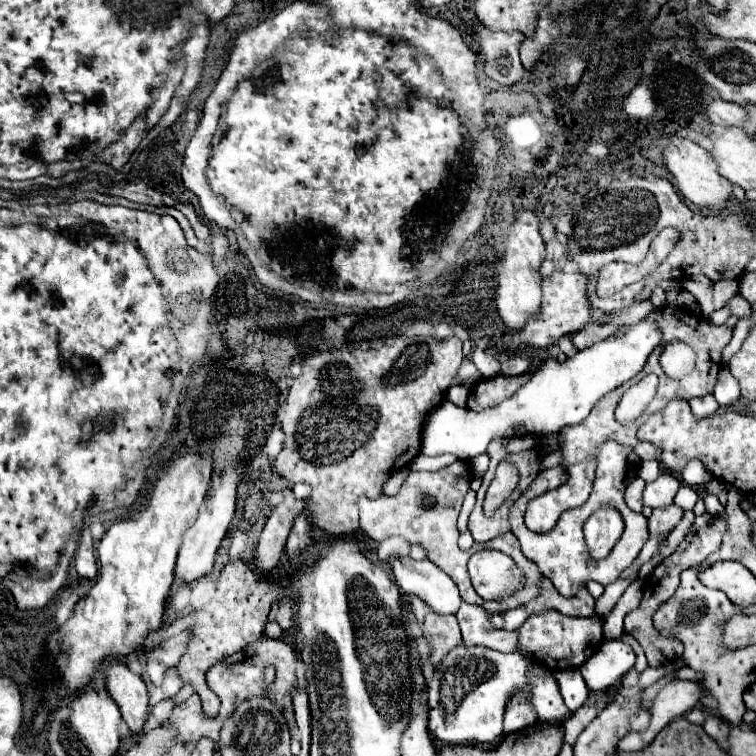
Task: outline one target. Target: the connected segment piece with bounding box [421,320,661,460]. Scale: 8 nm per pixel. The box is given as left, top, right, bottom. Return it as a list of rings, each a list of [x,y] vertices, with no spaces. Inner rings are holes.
[[[641,320],[637,324],[625,326],[623,336],[611,336],[583,352],[577,352],[573,358],[565,362],[547,360],[541,364],[535,374],[529,378],[525,386],[517,390],[515,396],[501,402],[497,408],[487,408],[483,412],[461,410],[449,400],[443,402],[441,408],[435,408],[423,426],[423,446],[421,454],[425,456],[441,456],[455,454],[459,460],[471,460],[477,454],[487,450],[491,438],[511,438],[519,434],[549,434],[559,432],[565,426],[583,422],[595,402],[621,386],[623,382],[637,376],[637,372],[645,366],[647,356],[655,346],[661,344],[661,332],[649,320]]]

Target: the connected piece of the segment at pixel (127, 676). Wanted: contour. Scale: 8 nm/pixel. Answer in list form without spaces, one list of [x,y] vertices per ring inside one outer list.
[[[109,660],[105,672],[107,672],[109,696],[119,706],[121,716],[129,726],[129,730],[141,736],[145,728],[145,718],[149,714],[145,682],[119,660]]]

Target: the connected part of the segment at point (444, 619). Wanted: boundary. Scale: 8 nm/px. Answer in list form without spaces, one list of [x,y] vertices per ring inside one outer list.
[[[411,598],[411,610],[423,628],[431,648],[431,662],[439,664],[455,646],[461,644],[461,632],[455,616],[441,616],[433,612],[421,598]]]

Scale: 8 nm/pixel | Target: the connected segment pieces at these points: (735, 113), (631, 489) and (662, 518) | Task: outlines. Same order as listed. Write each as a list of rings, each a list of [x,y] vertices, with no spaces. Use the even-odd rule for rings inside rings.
[[[725,100],[707,102],[705,112],[711,118],[711,122],[719,126],[741,126],[741,122],[747,120],[747,110],[743,106]]]
[[[639,476],[625,490],[625,502],[633,512],[643,512],[643,502],[641,502],[643,490],[645,490],[645,480]]]
[[[675,504],[663,508],[663,510],[653,510],[651,518],[649,518],[649,538],[653,536],[667,536],[677,522],[683,518],[683,510],[677,508]]]

